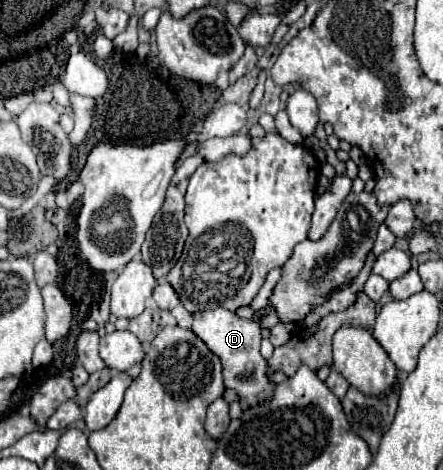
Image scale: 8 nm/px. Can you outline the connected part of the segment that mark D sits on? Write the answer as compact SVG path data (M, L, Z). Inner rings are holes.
M226 308L204 310L192 314L190 330L222 360L224 368L224 386L234 388L242 404L254 406L262 400L270 400L274 386L268 382L266 374L266 360L260 354L260 340L262 340L262 318L266 316L268 308L260 308L254 312L252 318L240 318L236 312Z

